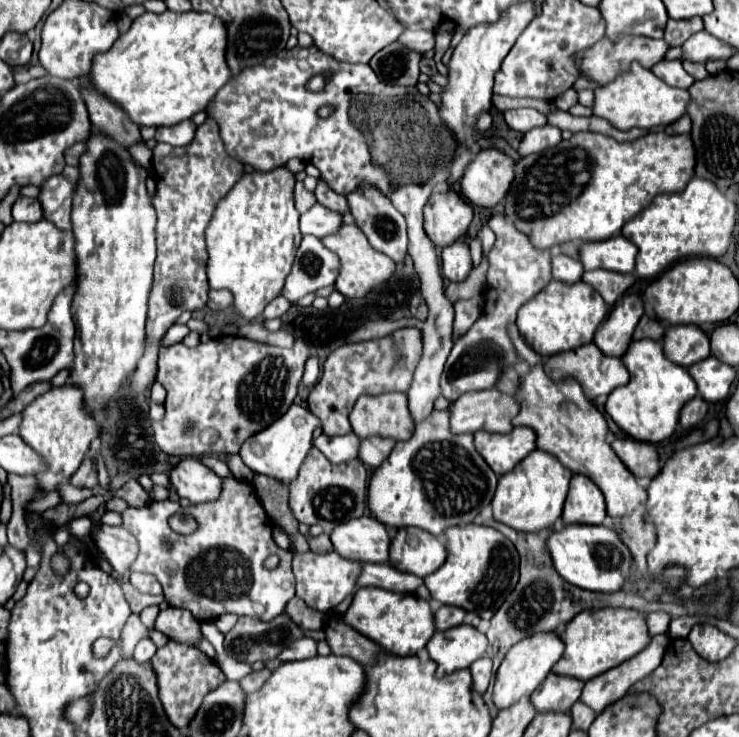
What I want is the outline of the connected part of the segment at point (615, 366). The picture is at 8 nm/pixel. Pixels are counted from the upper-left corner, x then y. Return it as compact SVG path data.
M588 343L584 347L578 347L576 351L564 351L560 355L552 355L546 361L546 373L552 379L564 379L564 377L574 377L588 399L596 399L598 395L608 395L610 391L614 391L620 385L626 385L630 381L630 373L624 367L624 363L618 357L608 357L604 355L594 343Z

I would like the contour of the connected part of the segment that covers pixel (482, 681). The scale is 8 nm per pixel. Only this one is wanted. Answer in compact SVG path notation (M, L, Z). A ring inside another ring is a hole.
M488 657L478 659L476 663L472 663L470 673L472 673L472 685L474 685L474 689L476 689L480 695L484 695L484 691L488 689L490 677L492 677L492 661L490 661Z

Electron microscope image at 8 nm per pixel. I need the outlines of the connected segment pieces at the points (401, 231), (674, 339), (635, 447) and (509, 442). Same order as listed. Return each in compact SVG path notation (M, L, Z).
M362 183L360 189L356 193L350 193L346 199L348 199L348 207L350 207L350 213L352 213L354 221L356 221L356 225L368 237L370 245L376 251L380 251L380 253L388 255L390 259L394 259L396 263L402 261L404 255L406 255L406 245L408 245L406 221L396 211L396 207L392 205L392 201L380 189L376 189L376 185L370 185L370 183Z
M696 325L668 327L664 335L664 353L670 361L690 367L692 363L710 357L710 339Z
M616 437L612 441L612 449L622 459L622 463L636 475L636 479L652 479L660 471L658 453L650 443L636 441L632 437Z
M514 427L510 433L476 431L474 445L490 469L500 477L512 471L516 463L520 463L528 453L536 449L536 435L528 427Z

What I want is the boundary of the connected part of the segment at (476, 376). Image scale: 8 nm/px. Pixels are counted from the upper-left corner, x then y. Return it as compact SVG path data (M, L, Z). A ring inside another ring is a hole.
M500 213L494 215L488 221L488 225L496 233L496 245L488 257L490 269L488 269L488 285L484 289L486 305L482 317L462 337L454 341L454 347L448 355L448 363L444 365L440 391L448 401L458 399L466 391L492 389L500 375L500 367L516 363L518 355L506 333L506 325L510 321L516 321L518 309L526 301L530 301L536 293L540 293L542 287L548 285L548 281L552 281L548 251L534 249L528 237L516 231L512 223L508 223ZM502 355L510 355L510 359L502 359Z

